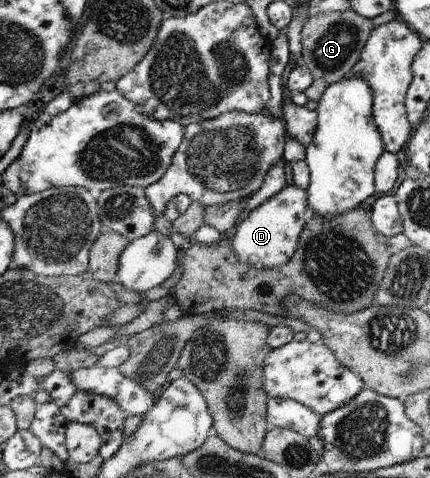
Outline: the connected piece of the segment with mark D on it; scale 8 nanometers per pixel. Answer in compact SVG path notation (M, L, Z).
M288 185L283 191L256 207L232 231L231 247L236 258L241 259L242 263L253 265L259 269L285 265L297 251L297 243L299 243L299 235L301 235L303 227L313 217L313 213L308 208L307 197L306 190Z

